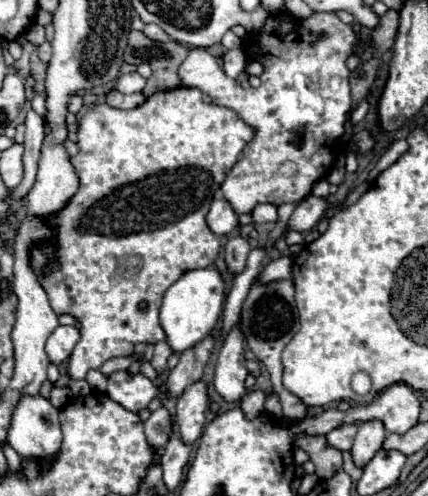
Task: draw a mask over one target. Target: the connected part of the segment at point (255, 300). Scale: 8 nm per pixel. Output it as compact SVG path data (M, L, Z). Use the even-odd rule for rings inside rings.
M256 280L248 292L248 298L242 304L238 328L240 328L242 336L246 338L246 344L250 346L254 356L266 364L266 368L272 376L272 392L278 396L282 408L284 408L284 416L304 418L308 408L282 386L282 362L280 362L280 354L282 354L284 346L292 340L292 336L300 328L300 316L298 316L298 308L294 302L294 282L292 280L276 280L276 282Z

